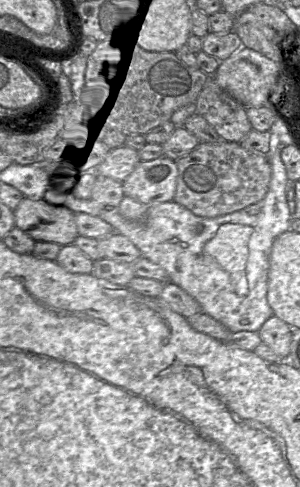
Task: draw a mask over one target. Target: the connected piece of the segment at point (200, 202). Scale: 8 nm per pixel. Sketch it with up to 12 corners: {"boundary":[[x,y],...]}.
{"boundary":[[199,143],[176,160],[174,201],[213,218],[260,202],[265,154]]}

